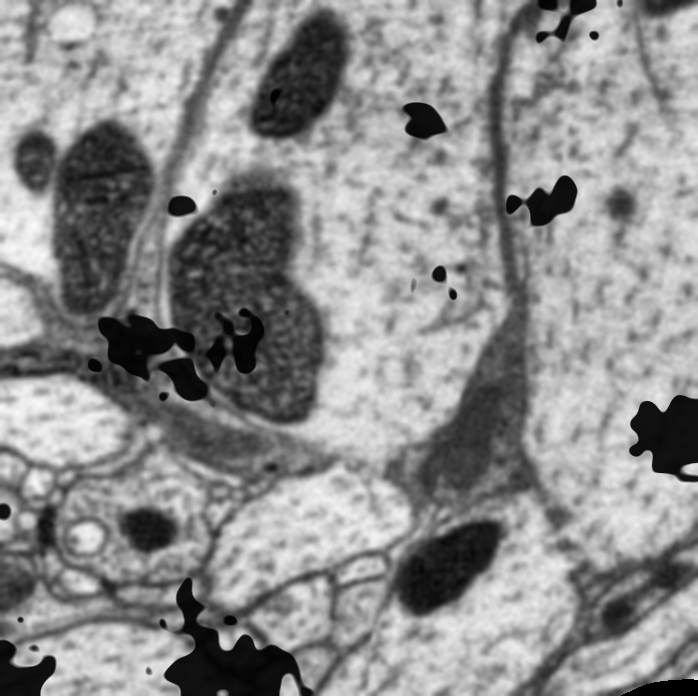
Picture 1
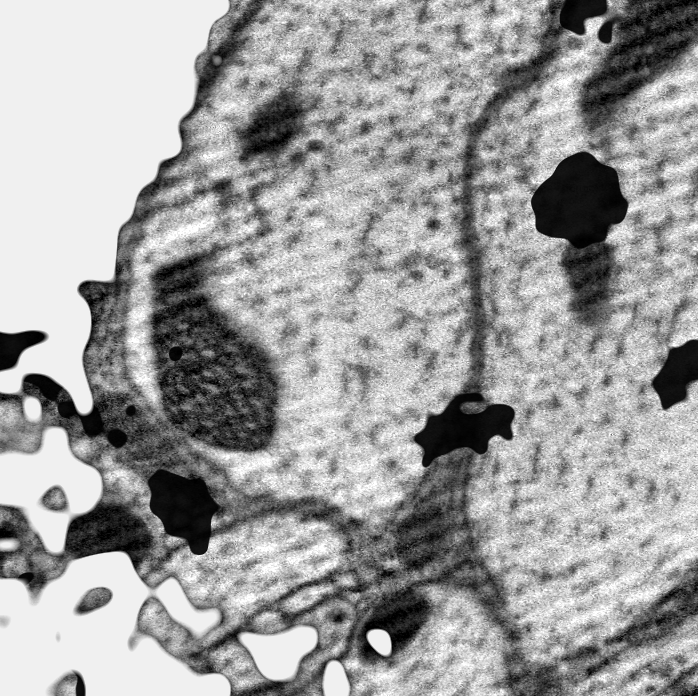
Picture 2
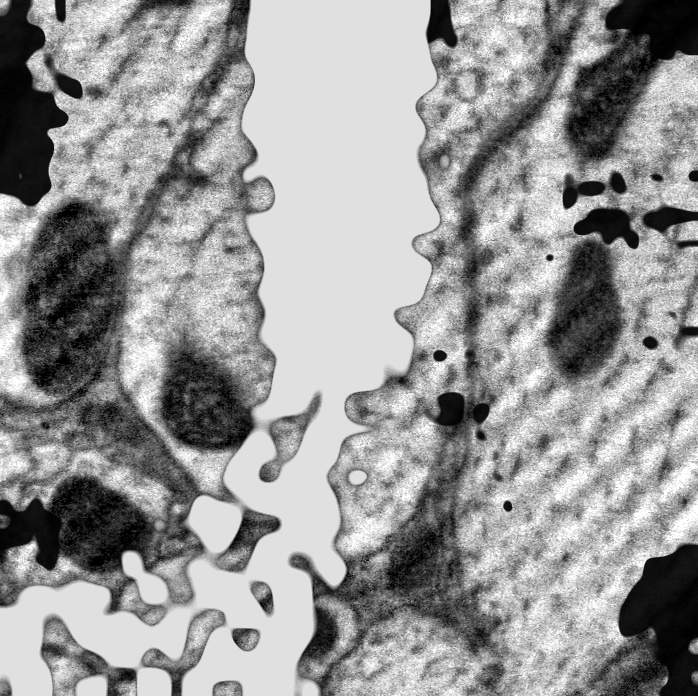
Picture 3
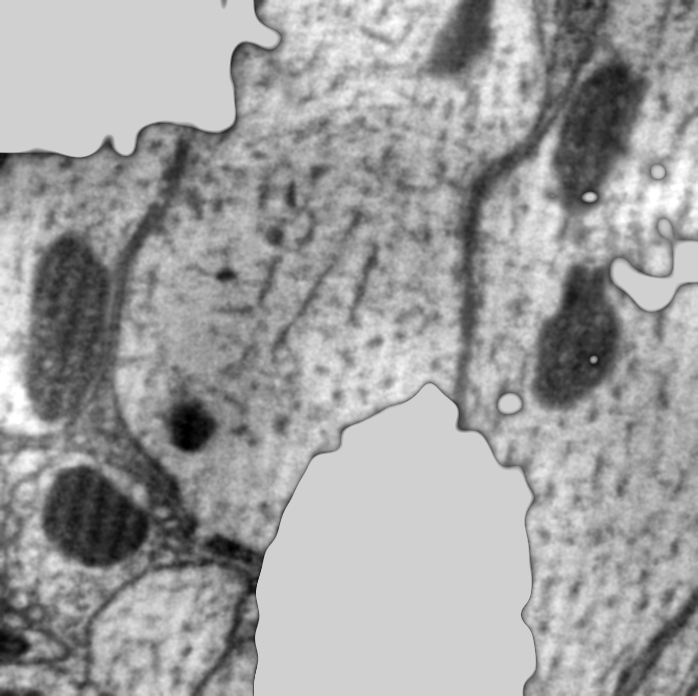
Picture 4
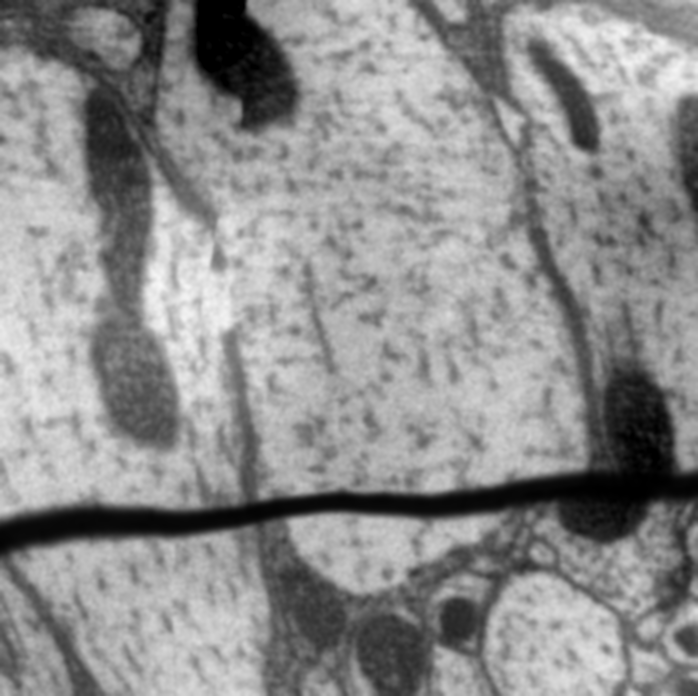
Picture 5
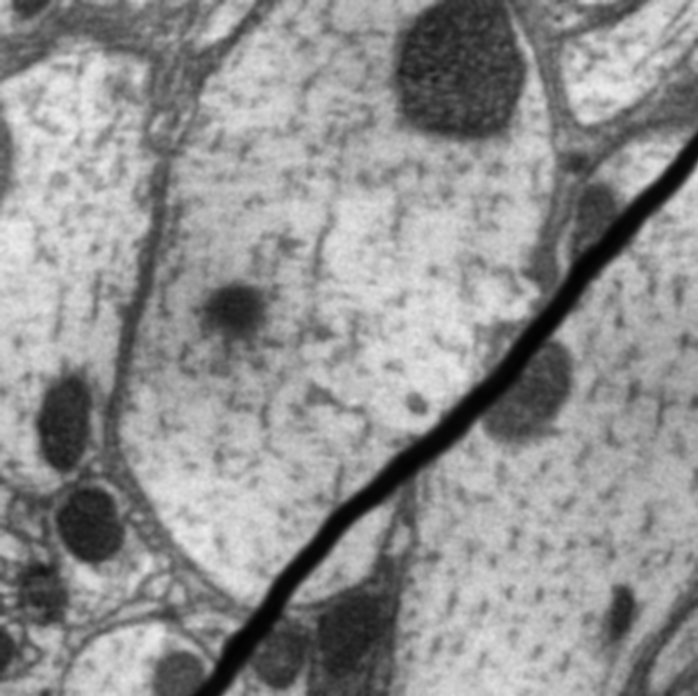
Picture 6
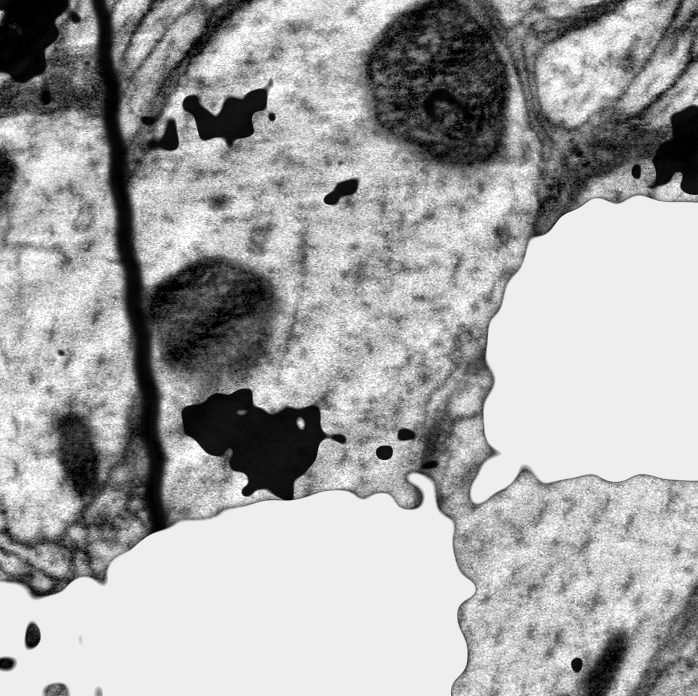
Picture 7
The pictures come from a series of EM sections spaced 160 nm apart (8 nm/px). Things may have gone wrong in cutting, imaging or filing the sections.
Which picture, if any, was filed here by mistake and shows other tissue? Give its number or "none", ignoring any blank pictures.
none

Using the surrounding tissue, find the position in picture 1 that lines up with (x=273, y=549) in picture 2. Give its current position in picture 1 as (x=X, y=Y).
(x=308, y=525)

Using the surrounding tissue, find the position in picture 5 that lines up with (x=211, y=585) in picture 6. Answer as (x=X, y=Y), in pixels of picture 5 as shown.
(x=501, y=553)

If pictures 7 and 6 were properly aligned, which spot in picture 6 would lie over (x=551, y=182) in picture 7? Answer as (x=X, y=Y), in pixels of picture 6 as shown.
(x=574, y=198)

